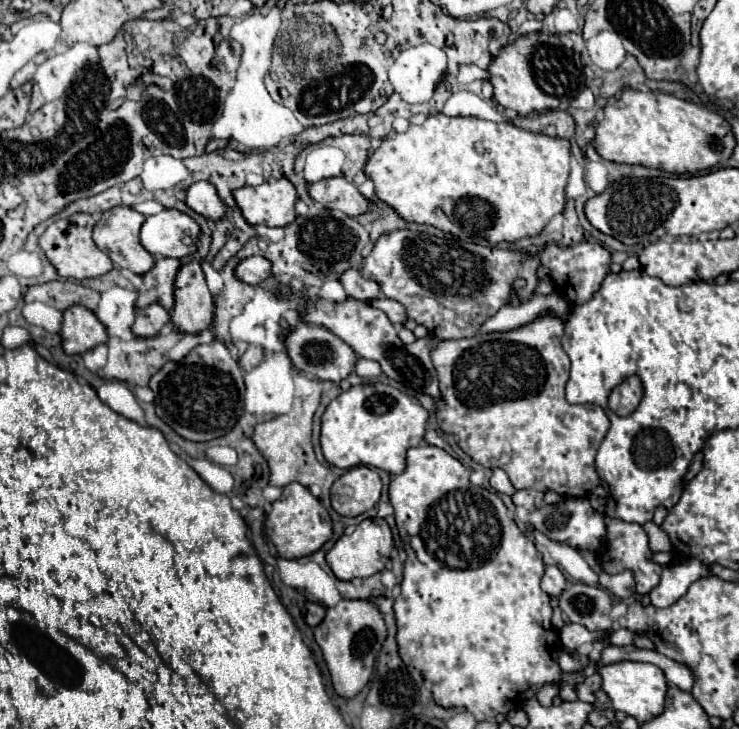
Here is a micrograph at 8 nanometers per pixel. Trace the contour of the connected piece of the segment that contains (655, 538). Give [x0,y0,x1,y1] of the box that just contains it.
[643,522,671,552]

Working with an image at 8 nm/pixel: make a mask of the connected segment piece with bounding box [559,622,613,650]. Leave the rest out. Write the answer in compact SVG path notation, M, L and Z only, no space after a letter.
M571 622L565 624L565 626L559 630L559 634L561 634L561 642L563 642L563 646L569 648L569 650L577 650L577 648L579 648L581 644L585 644L585 642L595 642L612 633L612 629L607 632L589 632L587 628L581 628L581 624L571 624Z

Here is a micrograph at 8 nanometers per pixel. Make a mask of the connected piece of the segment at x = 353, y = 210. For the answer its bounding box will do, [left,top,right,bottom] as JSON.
[309,178,369,216]

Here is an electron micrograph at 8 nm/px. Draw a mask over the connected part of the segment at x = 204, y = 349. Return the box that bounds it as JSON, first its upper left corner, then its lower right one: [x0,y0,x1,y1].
[151,340,243,442]

